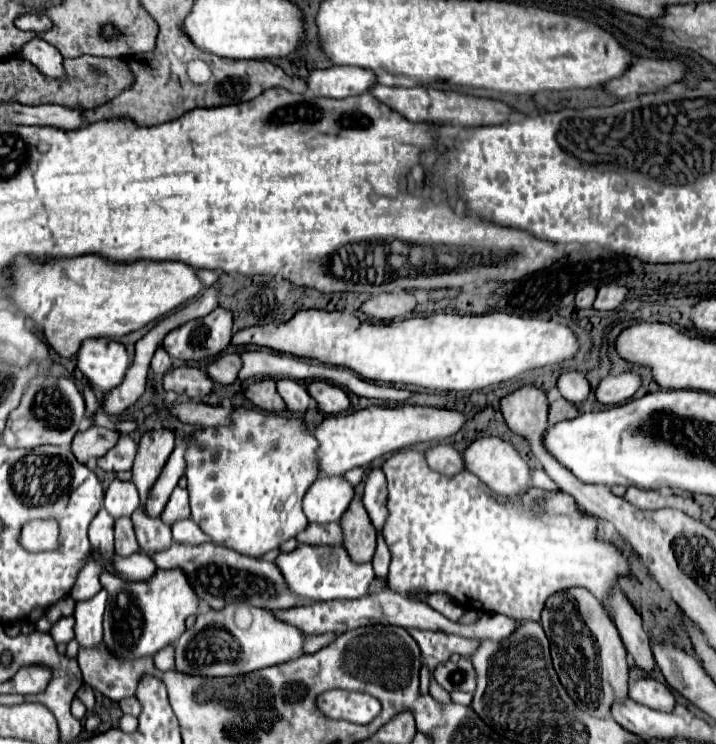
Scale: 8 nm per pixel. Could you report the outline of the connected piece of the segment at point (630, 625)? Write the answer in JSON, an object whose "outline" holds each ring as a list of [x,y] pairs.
{"outline":[[[619,588],[613,590],[607,604],[615,610],[615,624],[617,624],[617,630],[621,634],[621,640],[623,640],[627,652],[633,656],[635,664],[641,670],[651,672],[655,668],[655,660],[653,660],[649,636],[641,626],[639,614],[635,612],[631,602],[627,600],[627,596]]]}

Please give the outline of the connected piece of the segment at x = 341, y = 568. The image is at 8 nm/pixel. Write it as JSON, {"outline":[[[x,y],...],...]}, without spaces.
{"outline":[[[299,544],[293,552],[289,554],[279,554],[277,556],[277,566],[283,572],[289,590],[305,600],[335,600],[335,598],[361,598],[367,594],[367,588],[371,580],[375,578],[373,566],[369,564],[357,564],[349,558],[343,546],[339,548],[317,548],[311,544]]]}

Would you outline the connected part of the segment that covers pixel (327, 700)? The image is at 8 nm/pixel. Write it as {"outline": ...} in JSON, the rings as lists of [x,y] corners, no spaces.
{"outline":[[[339,688],[317,696],[317,708],[331,720],[349,720],[355,724],[369,724],[381,712],[379,700],[371,694]]]}

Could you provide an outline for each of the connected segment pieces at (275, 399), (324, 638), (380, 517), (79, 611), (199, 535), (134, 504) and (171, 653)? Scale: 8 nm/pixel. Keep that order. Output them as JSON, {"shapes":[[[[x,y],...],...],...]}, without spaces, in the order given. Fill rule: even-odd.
{"shapes":[[[[269,378],[249,384],[245,388],[245,398],[251,400],[257,408],[261,408],[265,412],[283,412],[285,410],[285,402],[277,394],[275,382]]],[[[321,634],[321,636],[305,636],[305,652],[317,652],[319,648],[327,646],[335,640],[335,634]]],[[[371,470],[365,480],[365,494],[363,494],[365,510],[377,530],[383,528],[387,518],[387,482],[381,470]]],[[[105,590],[97,592],[91,600],[77,602],[73,616],[77,620],[75,638],[79,640],[81,646],[95,646],[103,640],[101,620],[103,620],[105,602],[107,602],[107,592]]],[[[179,520],[173,524],[173,540],[179,544],[203,544],[203,542],[213,542],[205,532],[191,520]]],[[[115,478],[105,492],[105,508],[113,518],[131,516],[135,508],[139,508],[139,492],[135,492],[135,484]]],[[[169,644],[167,648],[163,648],[163,652],[157,652],[155,656],[155,666],[159,670],[173,670],[175,666],[175,644]]]]}

